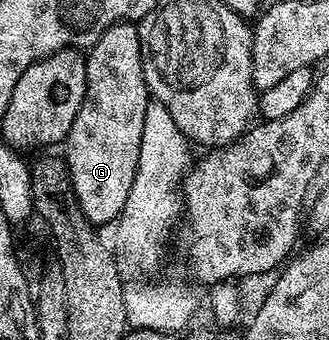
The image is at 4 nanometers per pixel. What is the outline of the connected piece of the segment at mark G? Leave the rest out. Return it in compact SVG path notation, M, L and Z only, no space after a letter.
M132 21L117 22L95 45L88 47L85 54L87 68L87 88L83 96L83 104L75 116L75 124L71 124L71 132L63 143L63 157L69 165L69 185L74 198L81 205L88 222L101 228L104 222L116 223L127 204L127 196L131 196L131 184L135 180L135 172L139 164L139 148L143 136L143 120L147 116L147 104L151 95L141 63L141 45L139 32Z

